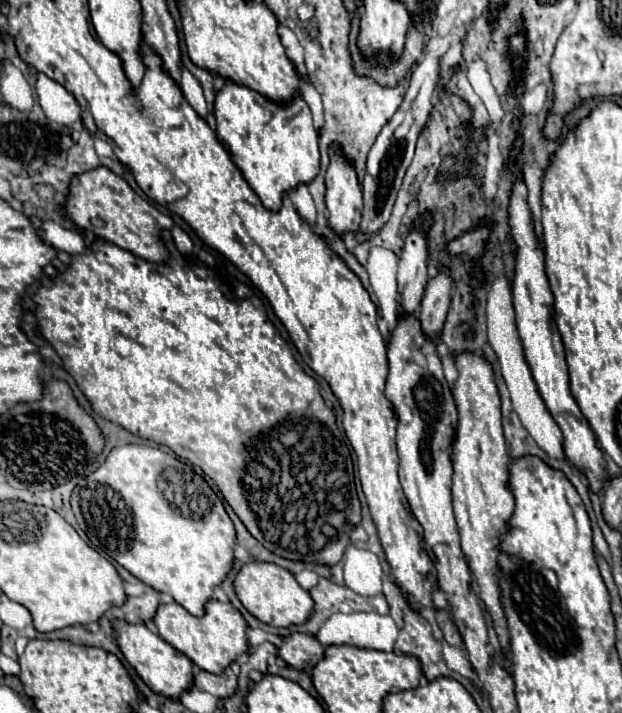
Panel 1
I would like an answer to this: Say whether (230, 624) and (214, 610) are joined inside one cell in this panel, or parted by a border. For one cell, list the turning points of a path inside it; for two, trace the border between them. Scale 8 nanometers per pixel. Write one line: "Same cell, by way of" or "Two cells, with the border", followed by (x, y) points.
Same cell, by way of (222, 616)

